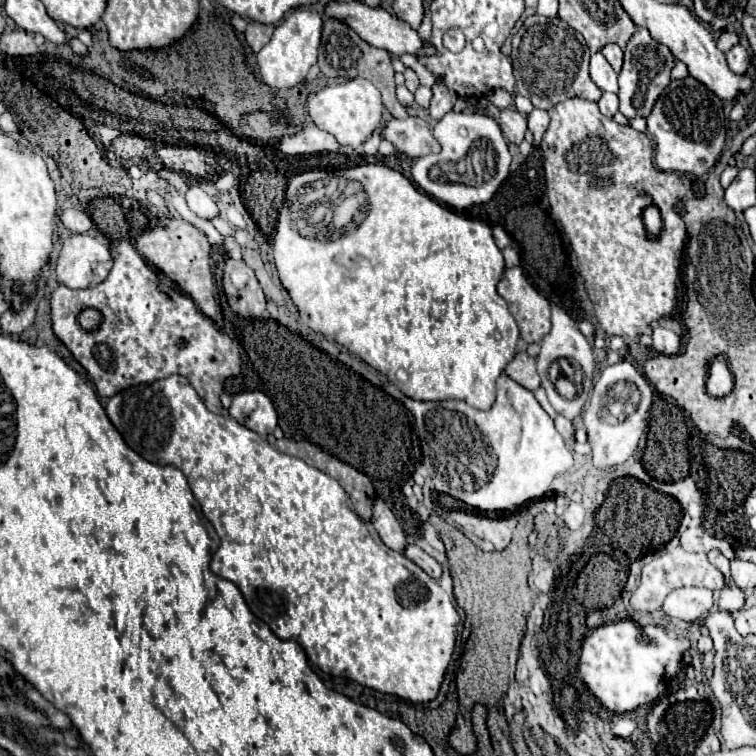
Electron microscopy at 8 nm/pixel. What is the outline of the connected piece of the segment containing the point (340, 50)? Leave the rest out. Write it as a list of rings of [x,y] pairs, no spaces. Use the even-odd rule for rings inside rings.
[[[330,16],[324,18],[322,42],[318,48],[318,66],[320,66],[322,74],[328,78],[356,78],[356,76],[360,76],[360,78],[370,80],[380,90],[384,106],[394,118],[408,116],[408,110],[396,100],[396,94],[394,94],[394,70],[392,70],[390,54],[386,50],[366,44],[346,22],[330,18]]]

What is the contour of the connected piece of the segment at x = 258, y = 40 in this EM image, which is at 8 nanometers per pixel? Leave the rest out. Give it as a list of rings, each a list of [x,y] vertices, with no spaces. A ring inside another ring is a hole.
[[[248,22],[246,26],[246,42],[248,46],[258,52],[264,44],[268,44],[268,40],[272,38],[272,32],[274,32],[274,26],[266,26],[266,24],[260,24],[260,22]]]

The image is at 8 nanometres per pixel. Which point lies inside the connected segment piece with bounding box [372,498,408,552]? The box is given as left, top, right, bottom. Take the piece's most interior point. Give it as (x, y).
(389, 528)

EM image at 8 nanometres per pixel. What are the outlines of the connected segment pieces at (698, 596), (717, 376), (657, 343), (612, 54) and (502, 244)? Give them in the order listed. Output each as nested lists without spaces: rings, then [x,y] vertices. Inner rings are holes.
[[[680,588],[674,590],[666,602],[664,602],[664,612],[670,618],[680,618],[686,622],[696,622],[708,616],[714,598],[712,590],[708,588]]]
[[[722,354],[714,356],[712,362],[708,364],[708,374],[706,374],[706,392],[714,398],[726,396],[734,386],[732,372],[728,368],[728,362]]]
[[[656,326],[652,332],[652,348],[660,354],[678,354],[680,352],[680,336],[672,330],[666,330],[662,326]]]
[[[606,44],[606,46],[602,48],[602,54],[604,54],[604,58],[610,62],[610,66],[612,66],[616,72],[620,72],[620,68],[622,68],[622,48],[620,48],[618,44]]]
[[[492,226],[492,232],[494,232],[496,246],[498,246],[500,250],[504,250],[504,248],[512,246],[512,238],[508,236],[508,232],[504,232],[504,228],[500,228],[500,226]]]

